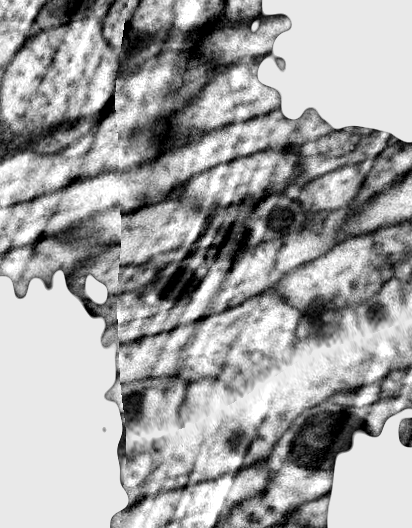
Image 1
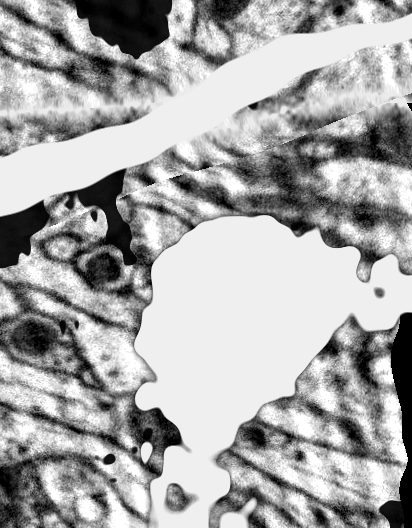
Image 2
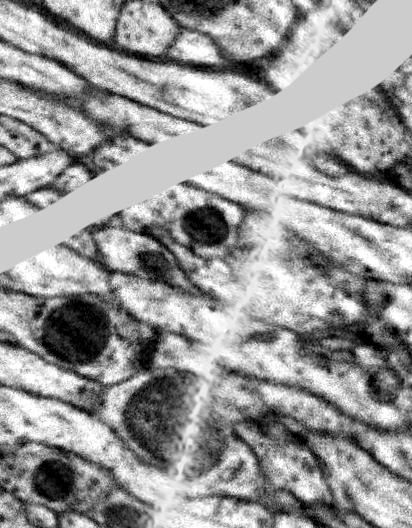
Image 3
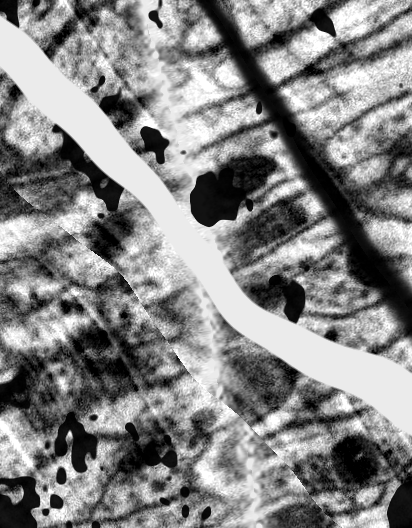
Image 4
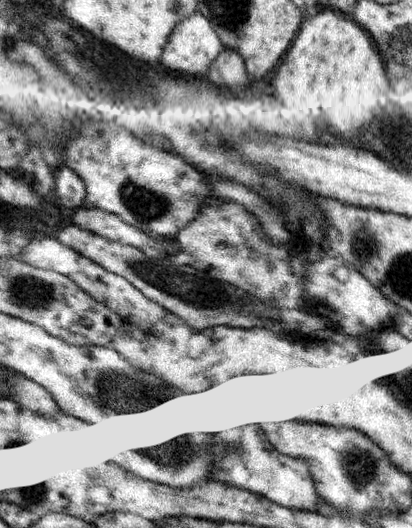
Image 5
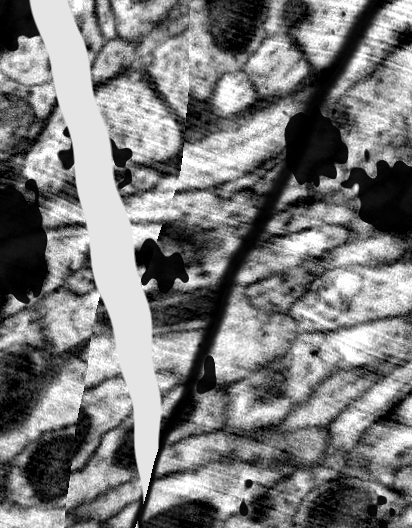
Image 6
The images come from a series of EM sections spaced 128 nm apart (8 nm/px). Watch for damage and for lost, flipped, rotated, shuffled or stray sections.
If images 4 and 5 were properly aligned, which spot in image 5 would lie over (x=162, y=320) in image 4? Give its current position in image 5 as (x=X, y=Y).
(x=233, y=309)

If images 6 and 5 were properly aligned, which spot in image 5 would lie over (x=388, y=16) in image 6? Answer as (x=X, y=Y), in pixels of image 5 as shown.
(x=26, y=23)

